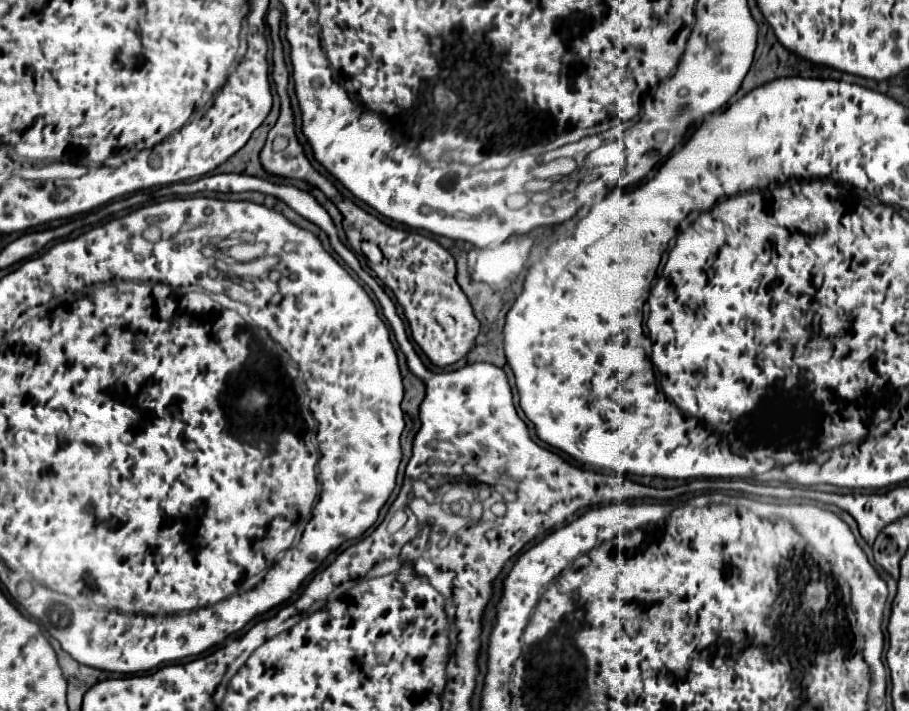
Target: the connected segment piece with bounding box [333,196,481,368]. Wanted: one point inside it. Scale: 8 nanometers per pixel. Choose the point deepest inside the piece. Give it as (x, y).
(420, 272)

